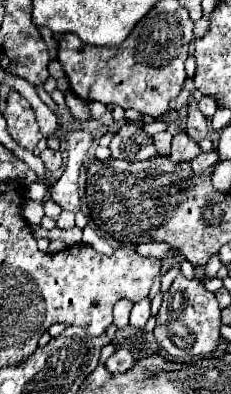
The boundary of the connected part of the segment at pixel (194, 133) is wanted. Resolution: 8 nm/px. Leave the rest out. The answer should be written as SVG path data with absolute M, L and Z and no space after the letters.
M189 102L189 114L187 114L185 132L187 132L187 136L189 136L193 142L203 140L203 138L207 136L207 132L209 132L207 118L199 112L199 108L197 108L195 102Z

